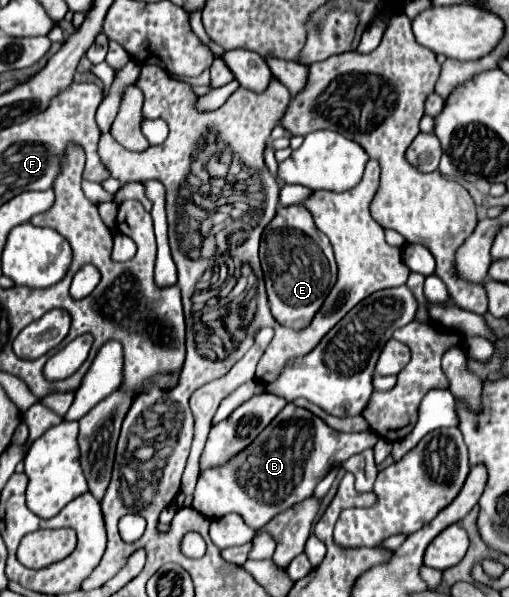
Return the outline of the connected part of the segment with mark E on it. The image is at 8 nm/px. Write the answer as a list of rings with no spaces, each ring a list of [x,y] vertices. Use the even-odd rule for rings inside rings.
[[[305,206],[279,208],[277,216],[269,222],[261,236],[259,256],[273,318],[287,328],[303,330],[311,324],[329,290],[337,282],[337,262],[329,238],[319,232]]]

